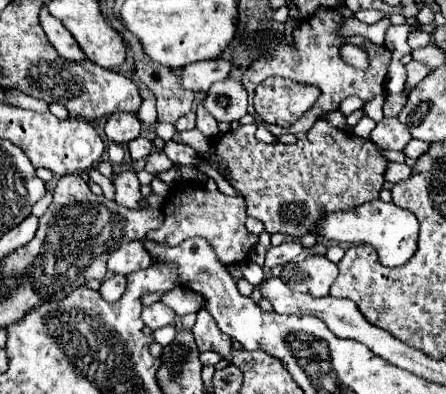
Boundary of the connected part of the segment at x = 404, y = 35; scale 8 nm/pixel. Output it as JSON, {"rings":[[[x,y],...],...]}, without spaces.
{"rings":[[[410,18],[410,22],[404,26],[390,26],[388,28],[384,44],[392,52],[392,59],[401,59],[405,54],[411,52],[412,49],[407,43],[410,26],[418,26],[418,22],[414,18]]]}

